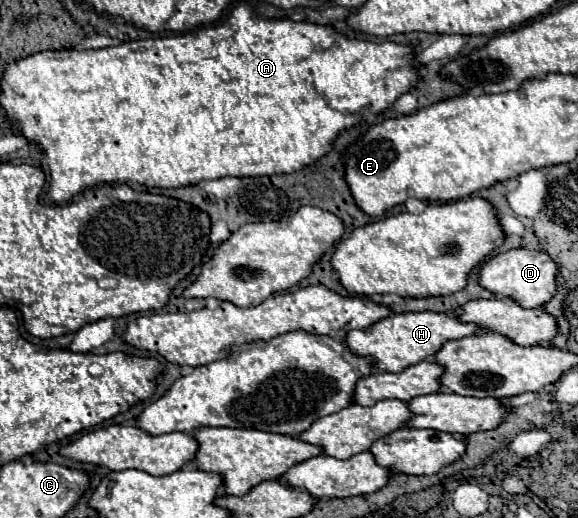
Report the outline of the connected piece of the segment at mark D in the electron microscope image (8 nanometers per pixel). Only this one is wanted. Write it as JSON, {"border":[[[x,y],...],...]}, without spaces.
{"border":[[[512,249],[492,257],[480,271],[480,285],[492,291],[496,297],[512,297],[522,307],[542,307],[556,295],[556,273],[558,265],[550,259],[546,251]]]}

